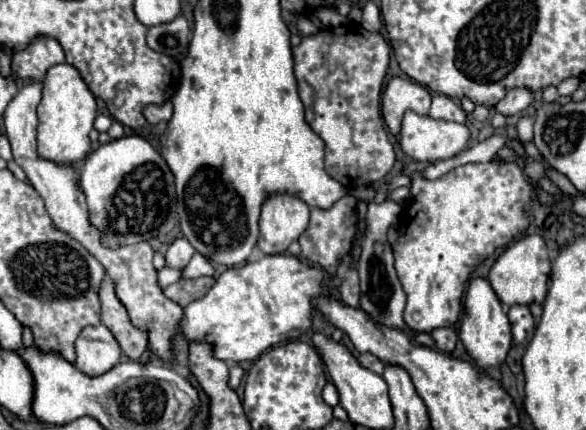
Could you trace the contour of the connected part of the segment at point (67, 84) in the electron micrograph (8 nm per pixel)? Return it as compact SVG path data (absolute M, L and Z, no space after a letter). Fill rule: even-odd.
M57 64L47 70L43 78L43 98L37 106L39 128L37 128L37 154L43 160L55 164L75 164L83 160L89 150L89 132L93 130L93 120L97 114L95 96L71 64Z

